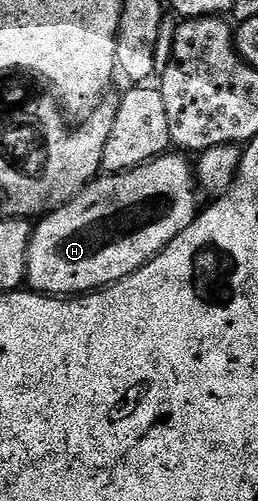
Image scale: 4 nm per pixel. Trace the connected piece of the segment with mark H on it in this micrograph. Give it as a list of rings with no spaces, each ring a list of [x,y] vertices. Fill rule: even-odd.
[[[168,152],[135,170],[126,170],[124,174],[96,177],[77,197],[69,200],[69,204],[38,219],[31,231],[26,285],[37,294],[82,296],[112,286],[140,270],[145,263],[152,262],[174,238],[189,228],[189,224],[193,224],[201,210],[192,163],[182,157],[186,158],[182,153]]]

